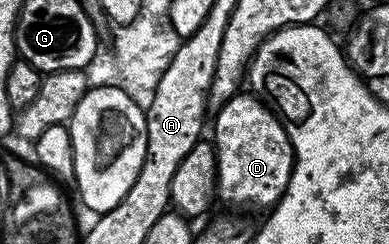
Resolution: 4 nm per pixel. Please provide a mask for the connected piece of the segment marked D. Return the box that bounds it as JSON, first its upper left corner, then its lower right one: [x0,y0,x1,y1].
[213,91,295,210]

